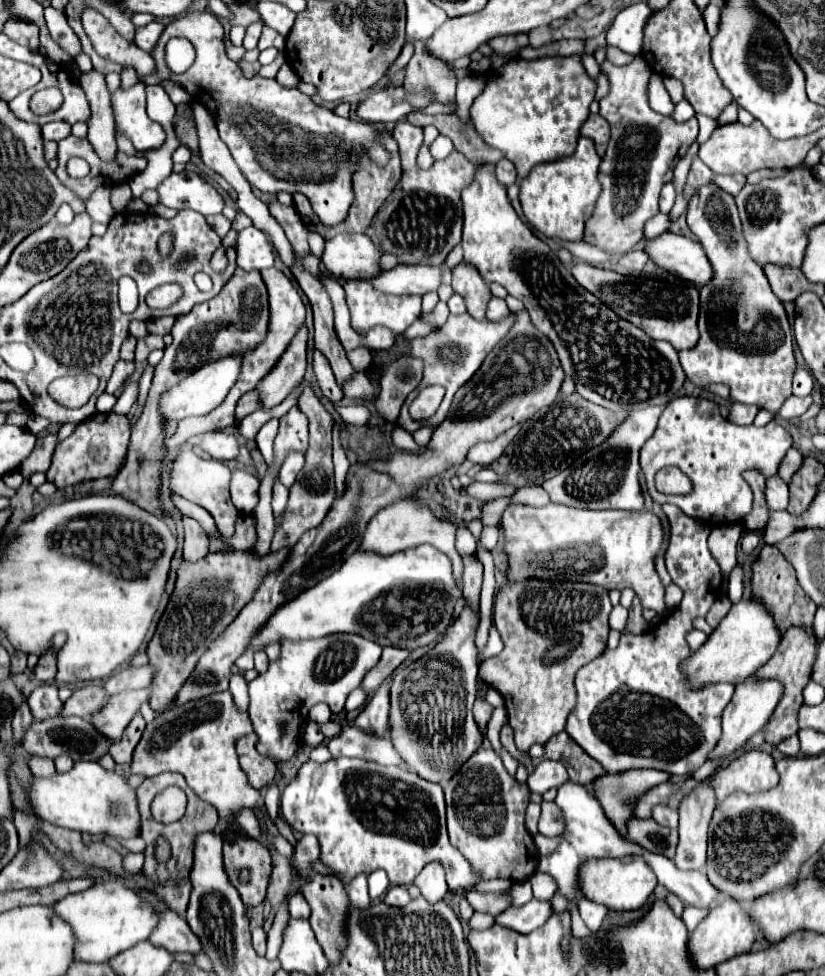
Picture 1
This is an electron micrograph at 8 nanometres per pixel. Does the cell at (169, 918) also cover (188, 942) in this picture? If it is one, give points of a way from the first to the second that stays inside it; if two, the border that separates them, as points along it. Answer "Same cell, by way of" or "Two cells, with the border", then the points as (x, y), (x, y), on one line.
Same cell, by way of (173, 933)

